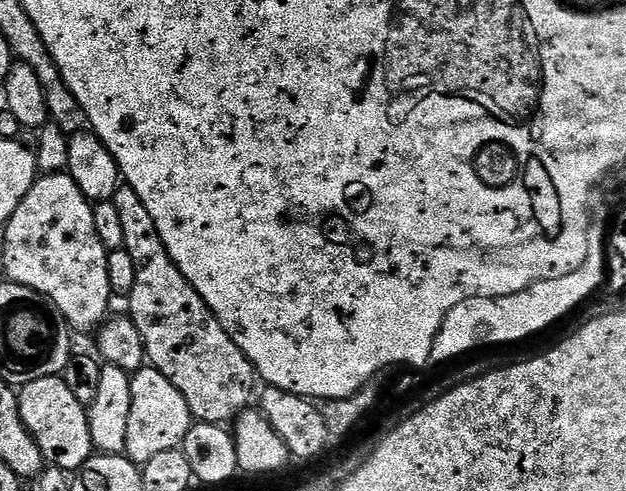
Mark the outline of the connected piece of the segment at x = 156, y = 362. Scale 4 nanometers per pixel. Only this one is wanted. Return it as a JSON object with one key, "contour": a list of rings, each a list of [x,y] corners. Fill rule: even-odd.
{"contour":[[[121,186],[111,201],[114,206],[118,206],[118,215],[122,221],[123,248],[128,251],[130,259],[134,262],[134,290],[126,298],[126,304],[130,319],[134,326],[138,326],[138,334],[142,334],[147,363],[157,368],[175,386],[178,394],[186,398],[186,406],[193,421],[231,425],[236,417],[251,405],[248,404],[251,400],[253,403],[254,393],[257,391],[256,384],[258,385],[255,366],[248,361],[246,354],[242,354],[242,350],[238,350],[238,346],[230,338],[230,334],[226,334],[208,303],[201,298],[198,290],[194,290],[182,270],[178,270],[166,246],[162,246],[162,238],[158,238],[158,226],[154,226],[154,218],[150,218],[142,198],[138,198],[132,188]]]}

